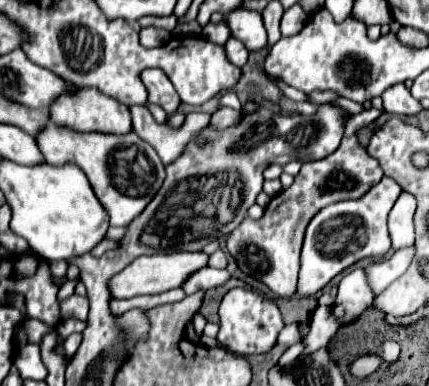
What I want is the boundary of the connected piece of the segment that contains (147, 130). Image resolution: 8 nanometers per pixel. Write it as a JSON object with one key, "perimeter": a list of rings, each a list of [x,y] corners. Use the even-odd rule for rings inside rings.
{"perimeter":[[[131,105],[129,111],[133,119],[133,131],[139,133],[139,137],[143,137],[143,141],[147,141],[159,153],[165,165],[175,161],[175,157],[183,153],[187,139],[191,139],[195,131],[209,125],[211,121],[211,115],[207,113],[189,113],[183,127],[171,129],[169,125],[159,125],[147,105]]]}

